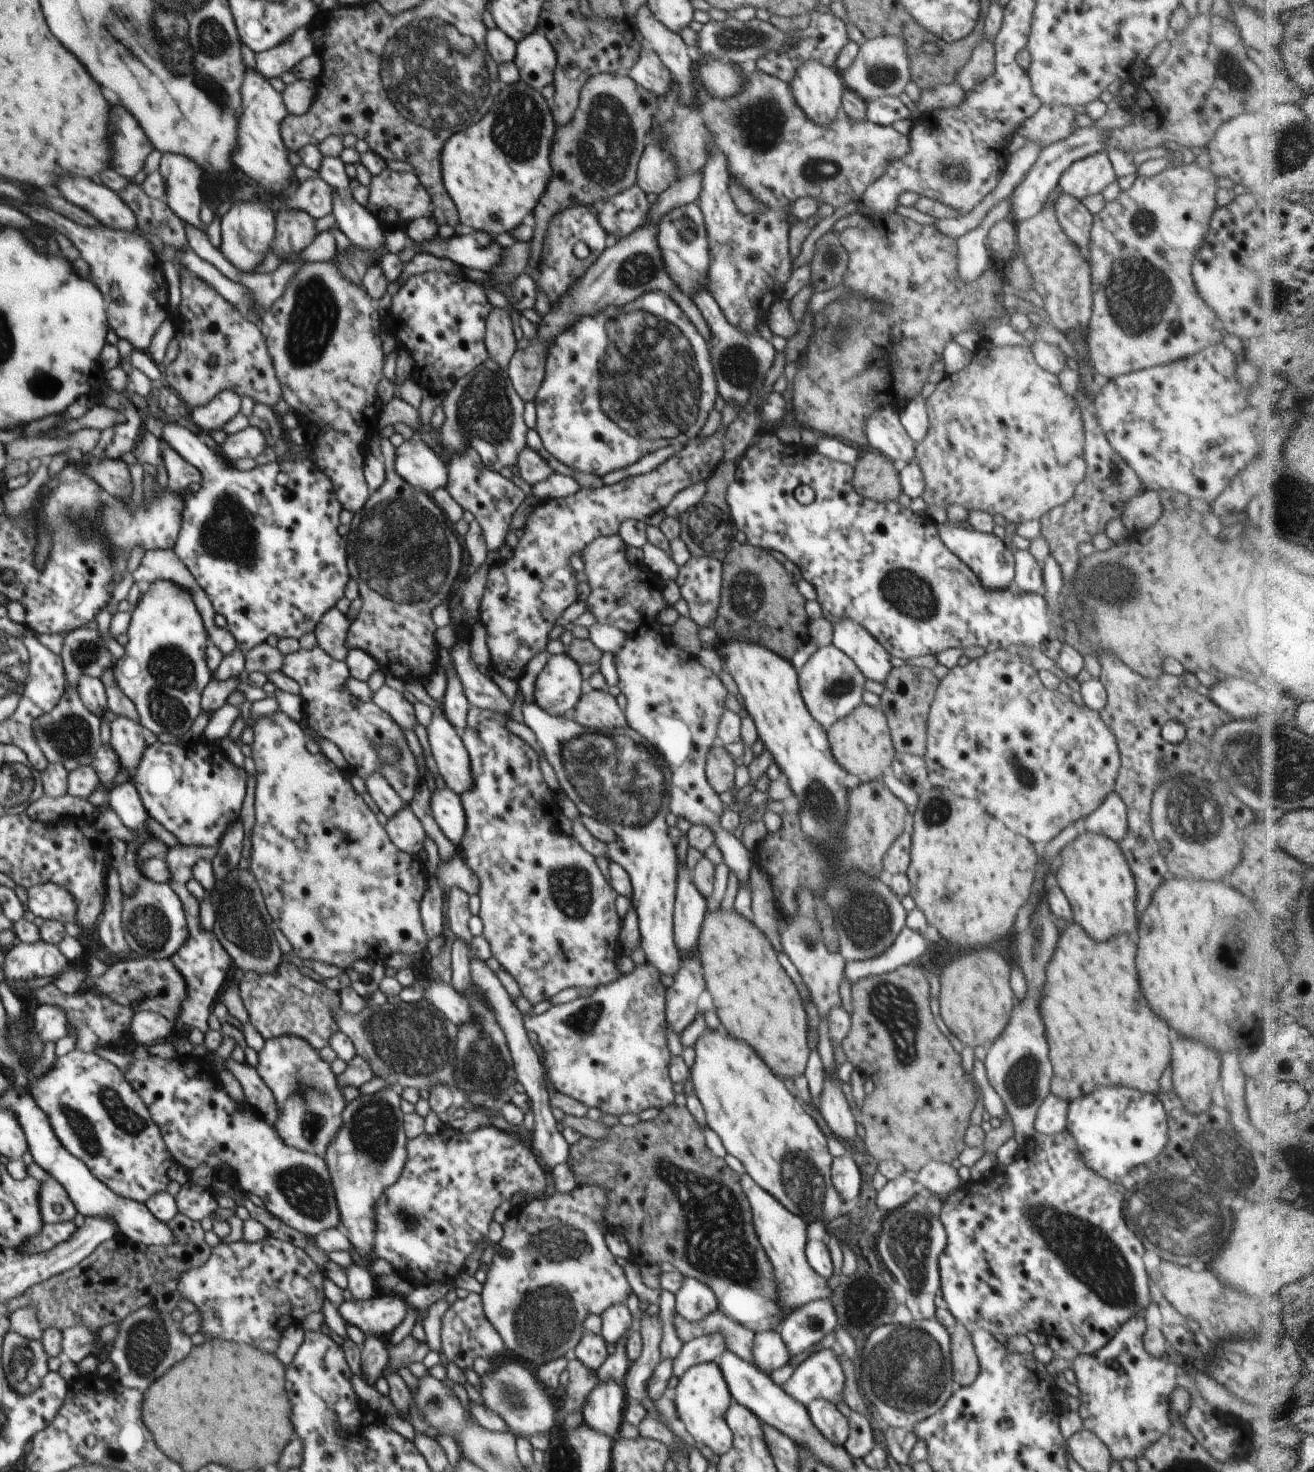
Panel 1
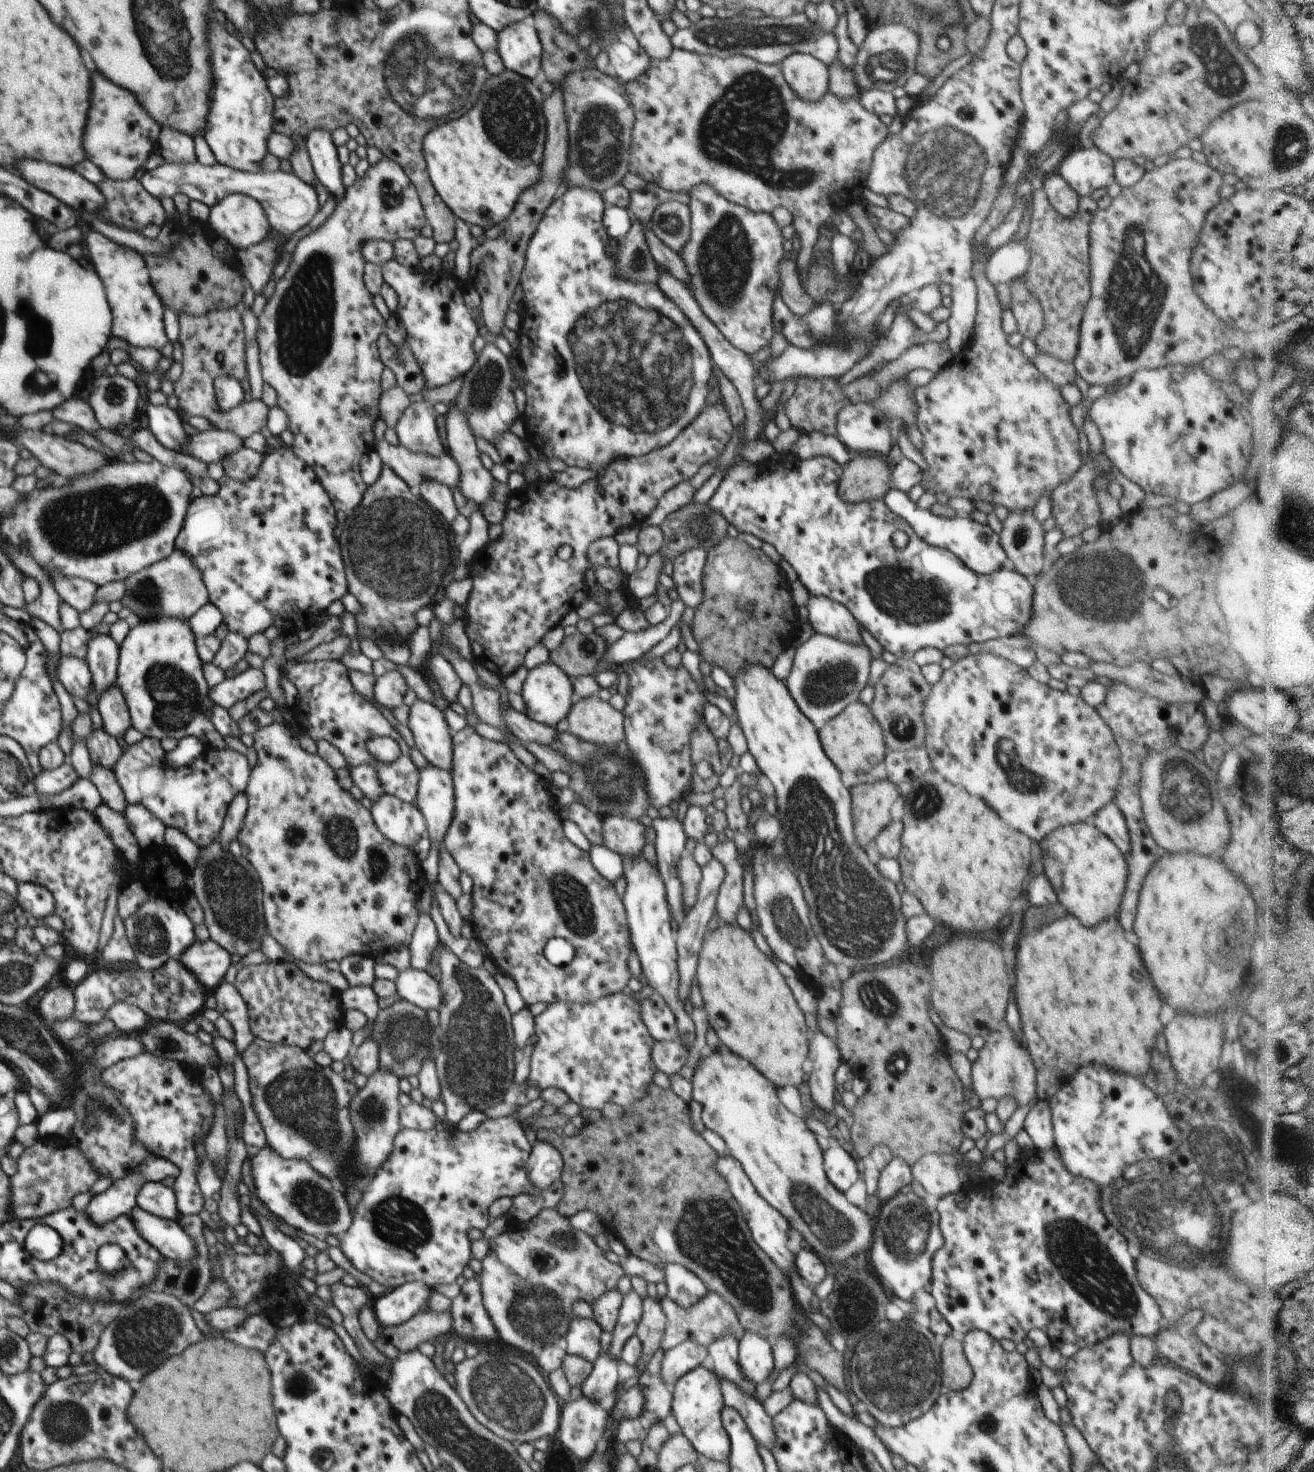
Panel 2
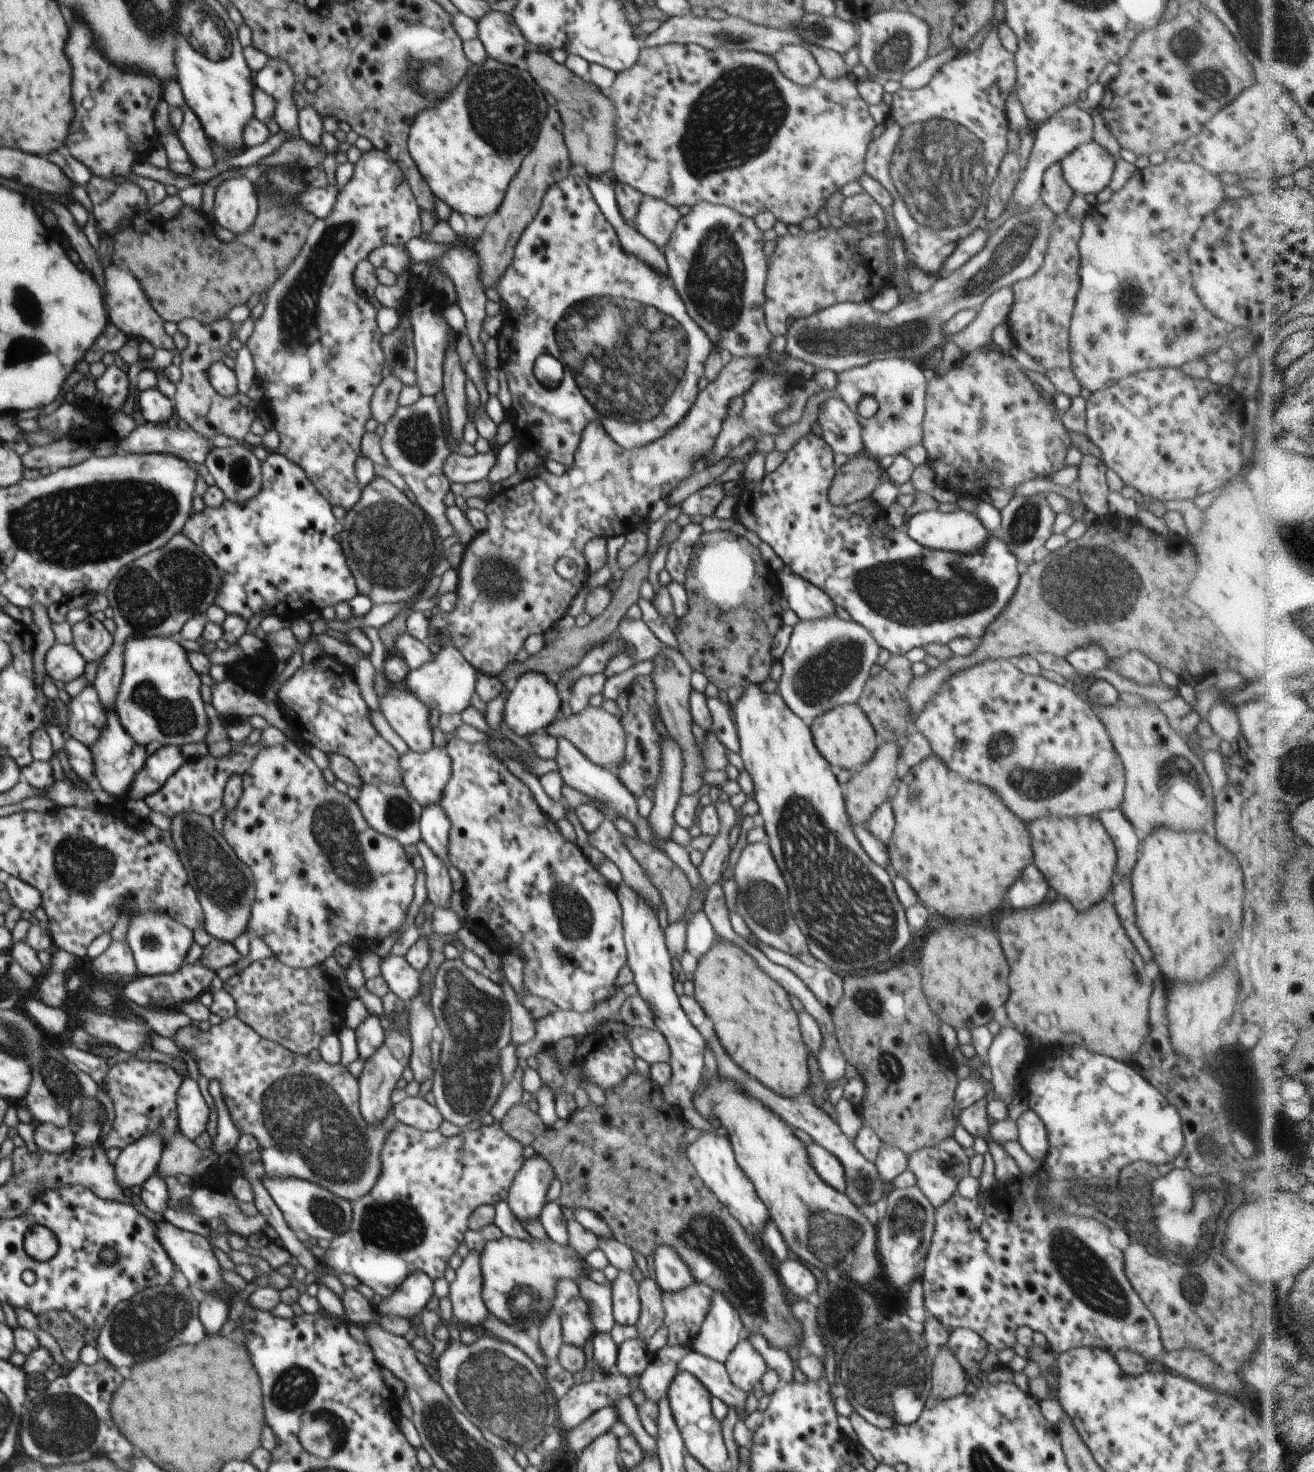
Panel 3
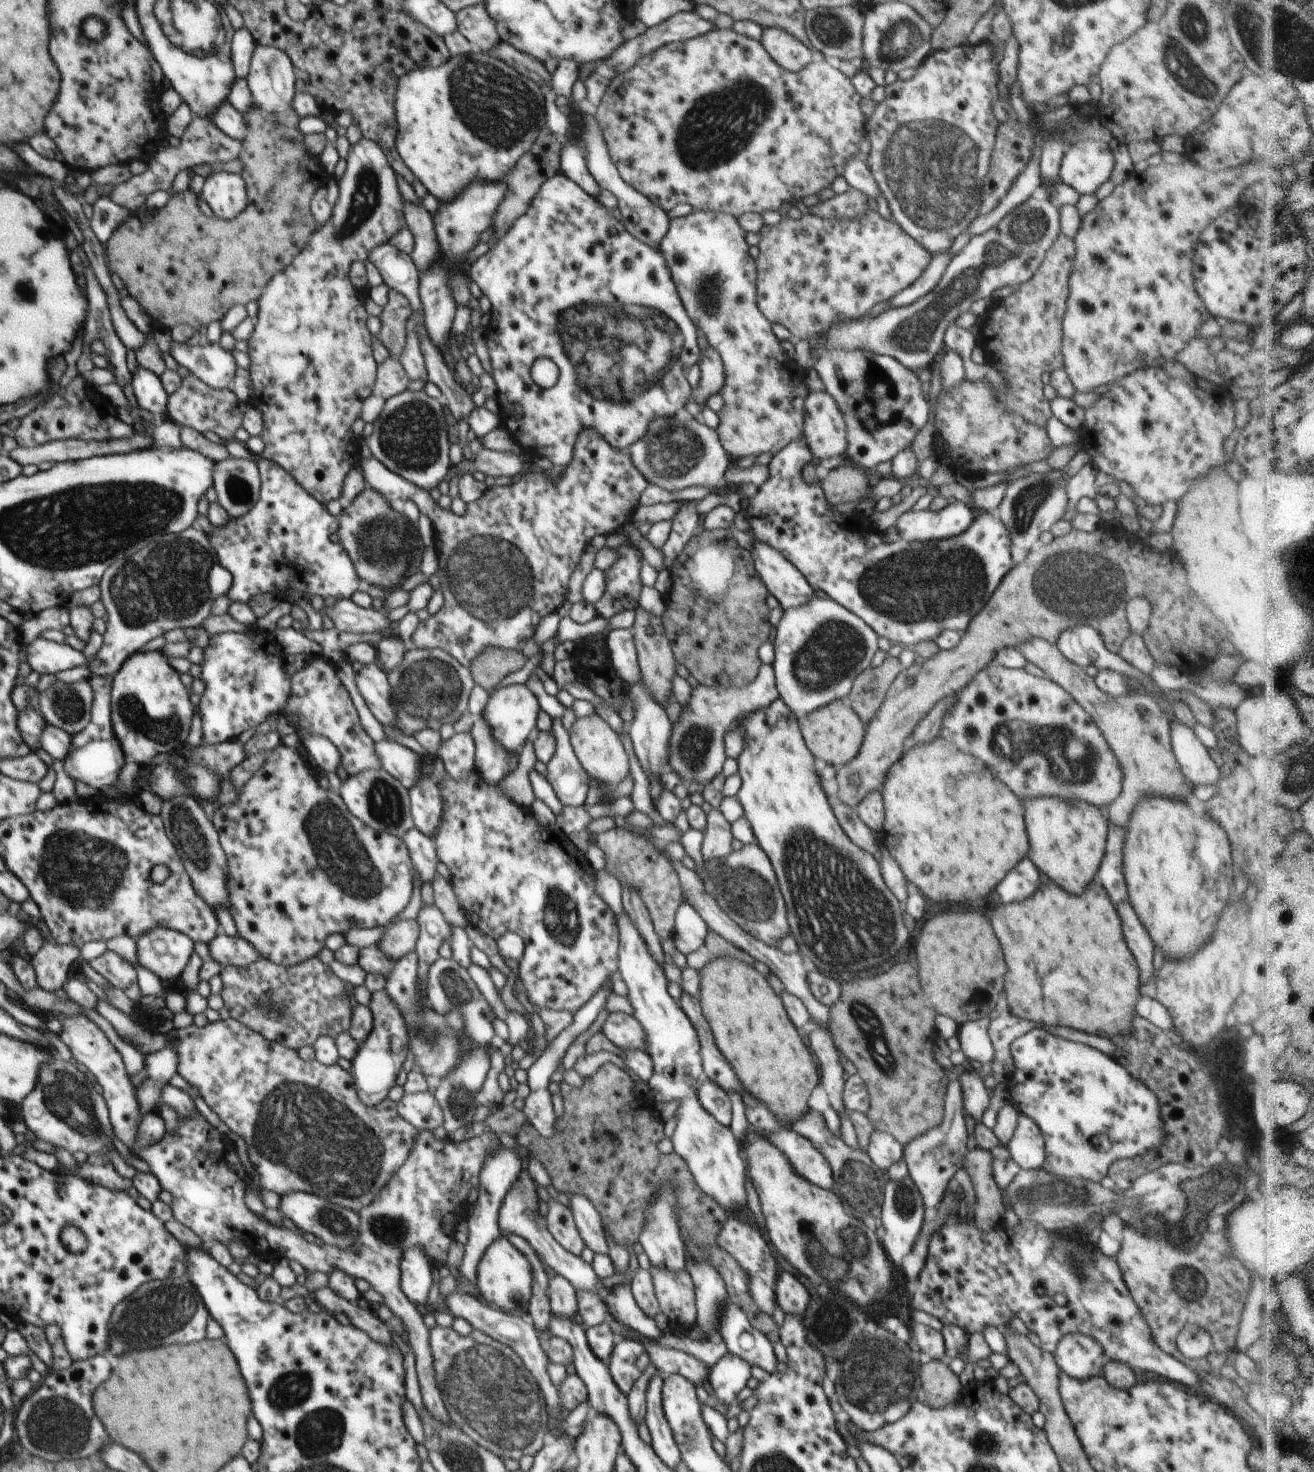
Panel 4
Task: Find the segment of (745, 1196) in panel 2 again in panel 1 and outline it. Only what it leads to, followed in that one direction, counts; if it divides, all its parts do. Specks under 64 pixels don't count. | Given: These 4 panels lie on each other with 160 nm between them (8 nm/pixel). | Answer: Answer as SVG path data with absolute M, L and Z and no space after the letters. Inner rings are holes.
M750 1175L739 1176L739 1183L751 1206L755 1233L767 1257L773 1264L777 1299L785 1315L809 1302L829 1299L834 1288L832 1282L836 1282L836 1279L829 1280L820 1276L807 1261L805 1248L808 1223L800 1215L788 1211L785 1206L778 1202L777 1198L760 1188L750 1178Z

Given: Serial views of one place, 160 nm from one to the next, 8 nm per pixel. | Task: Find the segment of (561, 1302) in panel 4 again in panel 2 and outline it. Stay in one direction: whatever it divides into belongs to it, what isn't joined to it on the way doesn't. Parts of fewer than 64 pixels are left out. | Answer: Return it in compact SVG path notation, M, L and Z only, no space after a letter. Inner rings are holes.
M574 1316L563 1341L568 1355L576 1355L591 1363L602 1354L601 1326L594 1319L579 1319Z

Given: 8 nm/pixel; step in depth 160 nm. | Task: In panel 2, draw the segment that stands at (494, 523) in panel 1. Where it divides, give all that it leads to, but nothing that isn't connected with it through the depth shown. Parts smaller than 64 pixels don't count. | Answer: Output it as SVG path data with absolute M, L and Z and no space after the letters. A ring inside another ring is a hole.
M453 402L446 416L448 454L459 464L460 478L458 490L465 498L475 502L480 511L482 504L492 499L495 479L482 465L480 451L476 447L475 436L466 423L466 415L456 409Z

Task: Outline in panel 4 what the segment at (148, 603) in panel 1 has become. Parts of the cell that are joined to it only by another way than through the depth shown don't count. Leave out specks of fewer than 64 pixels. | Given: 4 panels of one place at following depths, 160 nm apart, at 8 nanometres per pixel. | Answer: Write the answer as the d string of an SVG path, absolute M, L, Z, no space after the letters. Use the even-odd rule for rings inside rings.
M162 651L132 653L113 677L111 699L113 731L126 761L144 766L157 754L184 748L185 733L197 714L197 708L192 705L186 686L180 681L180 673L168 663L168 657Z

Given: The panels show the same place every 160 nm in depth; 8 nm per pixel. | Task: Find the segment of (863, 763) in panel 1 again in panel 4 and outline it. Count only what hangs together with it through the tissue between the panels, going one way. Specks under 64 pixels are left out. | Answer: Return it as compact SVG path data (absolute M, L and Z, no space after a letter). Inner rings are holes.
M835 700L797 721L810 752L818 760L824 760L827 764L832 765L836 771L859 753L865 739L866 725L847 700Z

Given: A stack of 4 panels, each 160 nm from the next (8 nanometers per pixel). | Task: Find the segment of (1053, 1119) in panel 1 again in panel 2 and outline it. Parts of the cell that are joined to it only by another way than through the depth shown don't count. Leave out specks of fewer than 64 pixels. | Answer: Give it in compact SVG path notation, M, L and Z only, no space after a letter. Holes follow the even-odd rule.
M1048 1099L1039 1100L1028 1112L1023 1128L1031 1136L1036 1149L1048 1150L1055 1144L1053 1116Z

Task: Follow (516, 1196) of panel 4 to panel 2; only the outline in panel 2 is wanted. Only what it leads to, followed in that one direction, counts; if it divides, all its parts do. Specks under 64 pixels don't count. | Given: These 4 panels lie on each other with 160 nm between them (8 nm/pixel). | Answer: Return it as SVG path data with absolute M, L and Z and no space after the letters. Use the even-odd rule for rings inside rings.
M537 1138L531 1146L530 1156L525 1164L531 1183L543 1190L561 1178L563 1167L563 1156L560 1151L548 1141L540 1141Z

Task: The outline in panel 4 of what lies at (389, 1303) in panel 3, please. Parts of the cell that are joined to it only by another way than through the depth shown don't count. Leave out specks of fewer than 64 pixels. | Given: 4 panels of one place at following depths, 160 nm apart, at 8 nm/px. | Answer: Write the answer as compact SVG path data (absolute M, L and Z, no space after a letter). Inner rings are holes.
M416 1247L415 1249L406 1249L399 1264L402 1292L410 1302L416 1305L426 1303L428 1292L434 1282L429 1260L429 1256L426 1256L422 1249Z

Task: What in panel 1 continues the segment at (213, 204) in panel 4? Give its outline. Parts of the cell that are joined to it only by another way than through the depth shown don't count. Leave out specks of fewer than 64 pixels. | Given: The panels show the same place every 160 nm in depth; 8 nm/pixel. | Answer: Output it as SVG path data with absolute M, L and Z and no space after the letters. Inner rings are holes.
M257 199L235 202L220 219L221 244L219 249L233 268L245 273L256 273L271 250L275 237L274 212Z

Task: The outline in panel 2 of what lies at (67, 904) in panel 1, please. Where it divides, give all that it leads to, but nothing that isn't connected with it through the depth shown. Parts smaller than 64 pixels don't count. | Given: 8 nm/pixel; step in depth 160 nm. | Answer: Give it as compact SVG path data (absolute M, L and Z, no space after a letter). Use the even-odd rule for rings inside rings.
M34 883L18 885L17 904L22 907L24 913L38 920L48 918L55 913L54 895L46 887Z

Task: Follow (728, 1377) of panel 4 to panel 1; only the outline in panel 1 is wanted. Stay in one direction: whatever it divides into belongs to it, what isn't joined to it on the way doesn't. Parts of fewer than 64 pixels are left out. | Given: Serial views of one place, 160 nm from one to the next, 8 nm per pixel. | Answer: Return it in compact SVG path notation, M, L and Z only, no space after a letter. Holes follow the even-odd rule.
M776 1329L755 1333L753 1343L755 1362L752 1364L766 1374L775 1372L788 1363L792 1357L787 1344Z

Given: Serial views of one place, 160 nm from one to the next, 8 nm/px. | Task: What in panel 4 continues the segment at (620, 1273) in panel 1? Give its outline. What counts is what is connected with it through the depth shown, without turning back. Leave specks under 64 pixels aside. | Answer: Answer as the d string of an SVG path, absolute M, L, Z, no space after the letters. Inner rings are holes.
M504 1235L489 1244L477 1266L477 1290L483 1300L496 1309L520 1315L532 1298L533 1268L529 1258L524 1256Z

